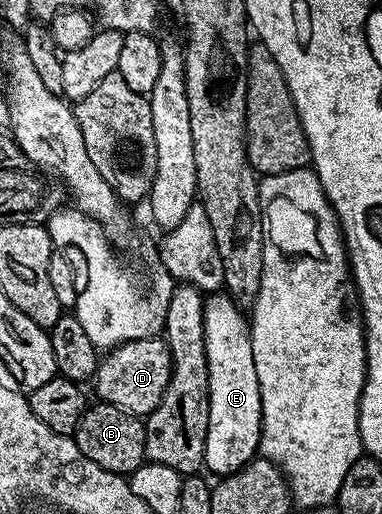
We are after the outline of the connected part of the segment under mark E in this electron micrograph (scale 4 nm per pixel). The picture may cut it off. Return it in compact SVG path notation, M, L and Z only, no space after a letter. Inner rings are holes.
M213 292L205 298L203 324L209 377L209 419L205 445L206 471L224 476L234 474L258 457L261 444L261 393L251 348L250 323L228 294Z

